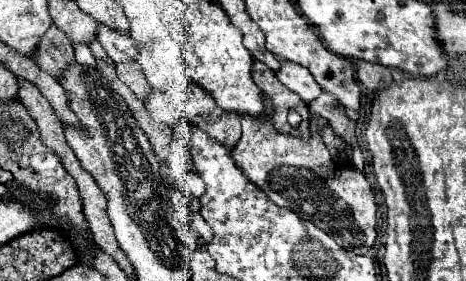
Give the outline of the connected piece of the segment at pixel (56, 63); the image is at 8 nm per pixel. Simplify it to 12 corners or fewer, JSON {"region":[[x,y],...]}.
{"region":[[49,27],[33,61],[61,79],[75,51],[61,29]]}

